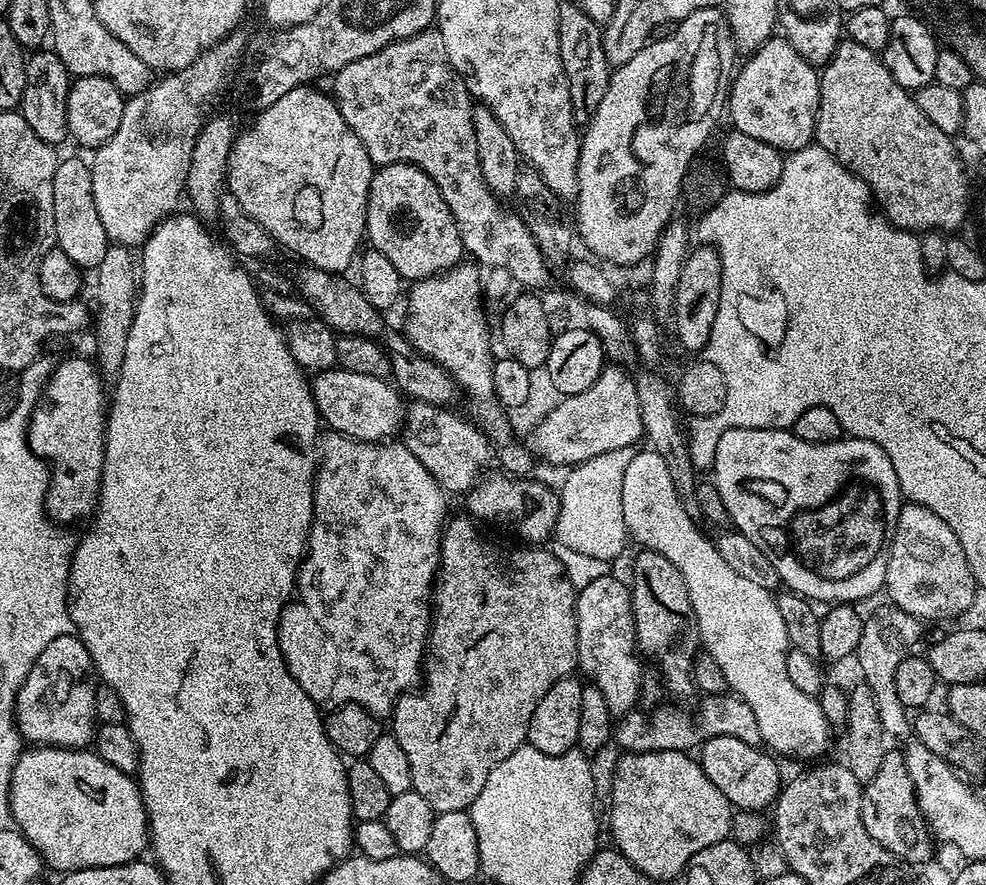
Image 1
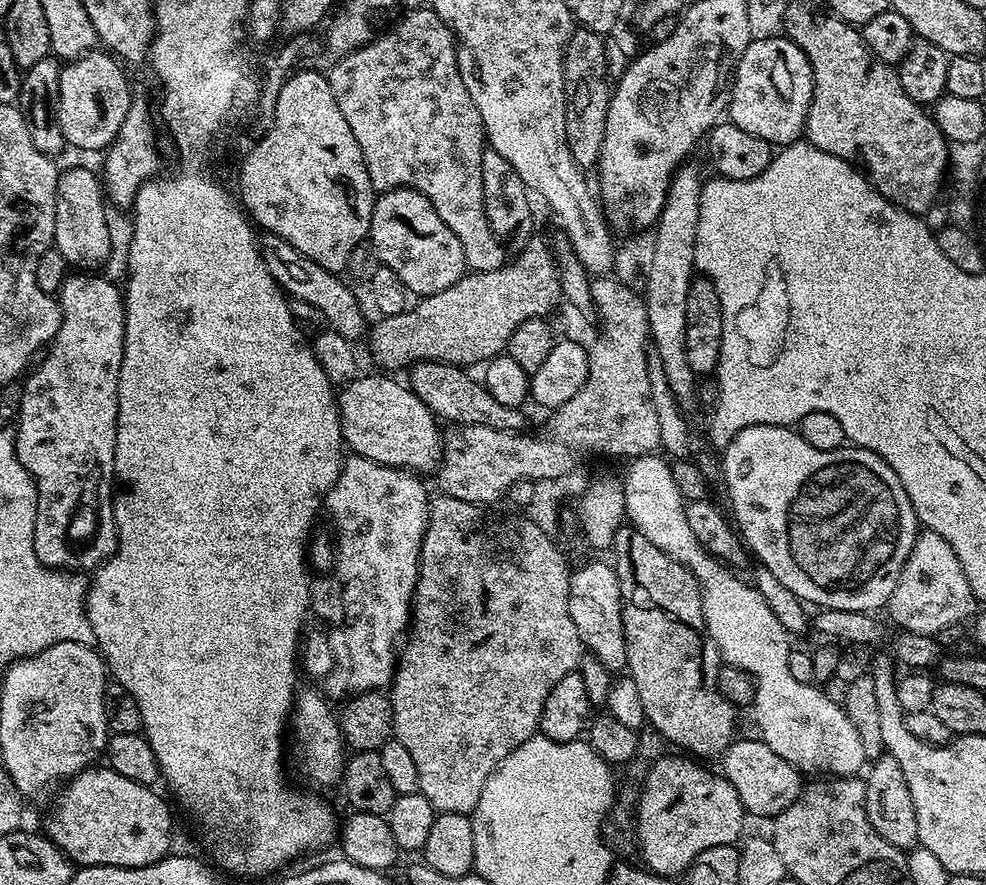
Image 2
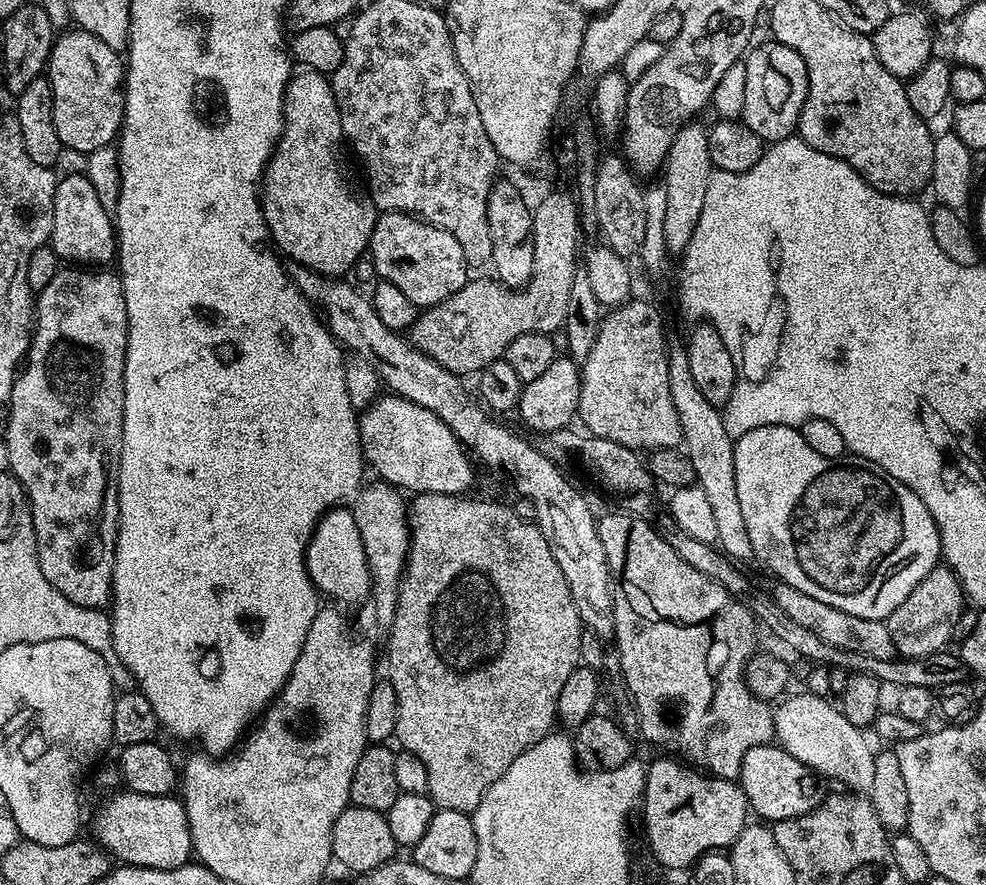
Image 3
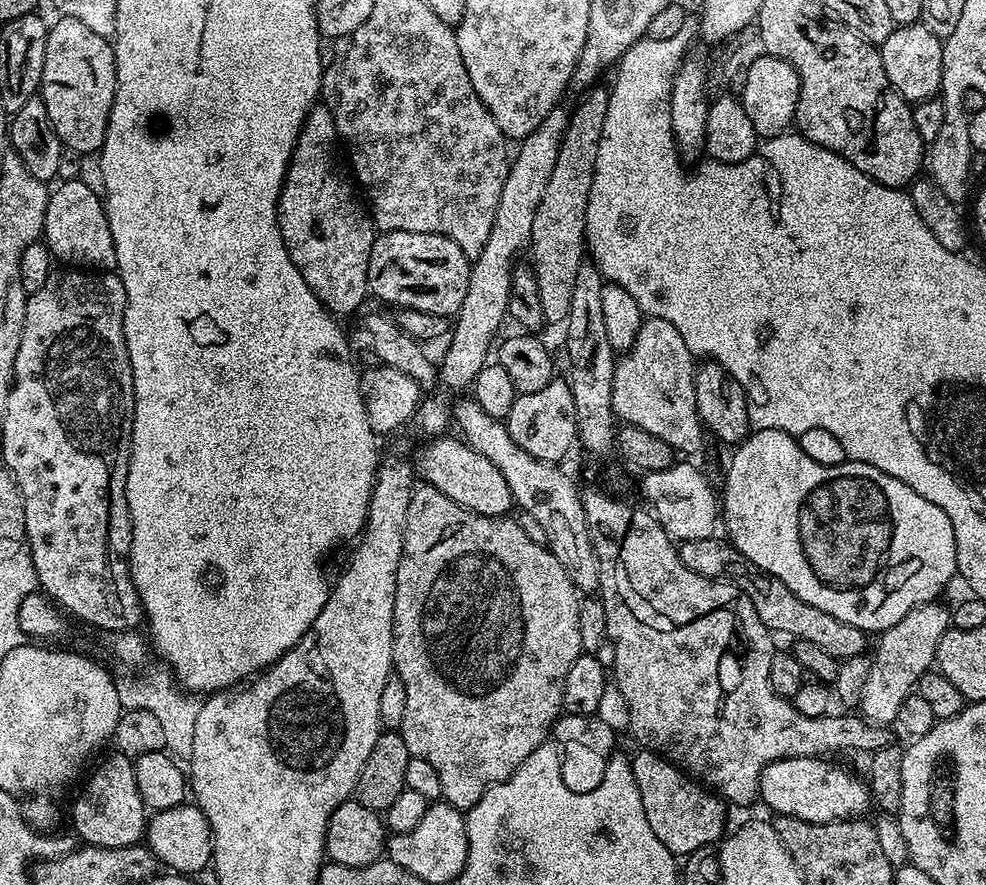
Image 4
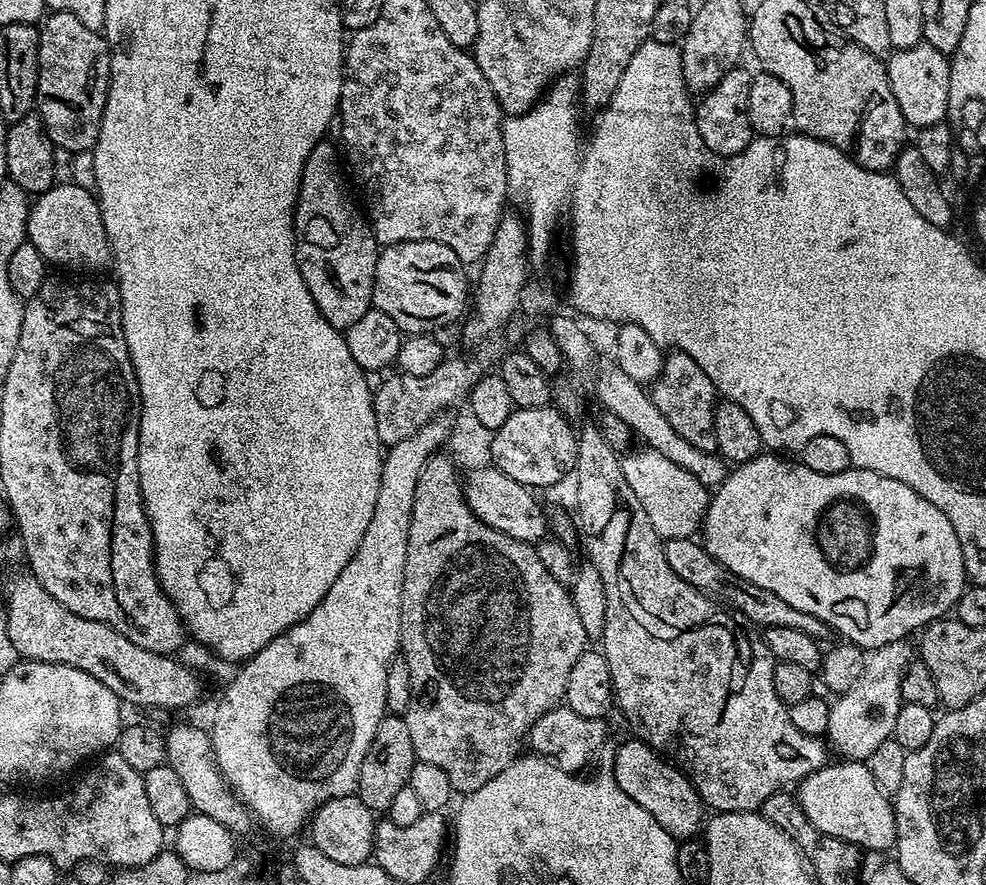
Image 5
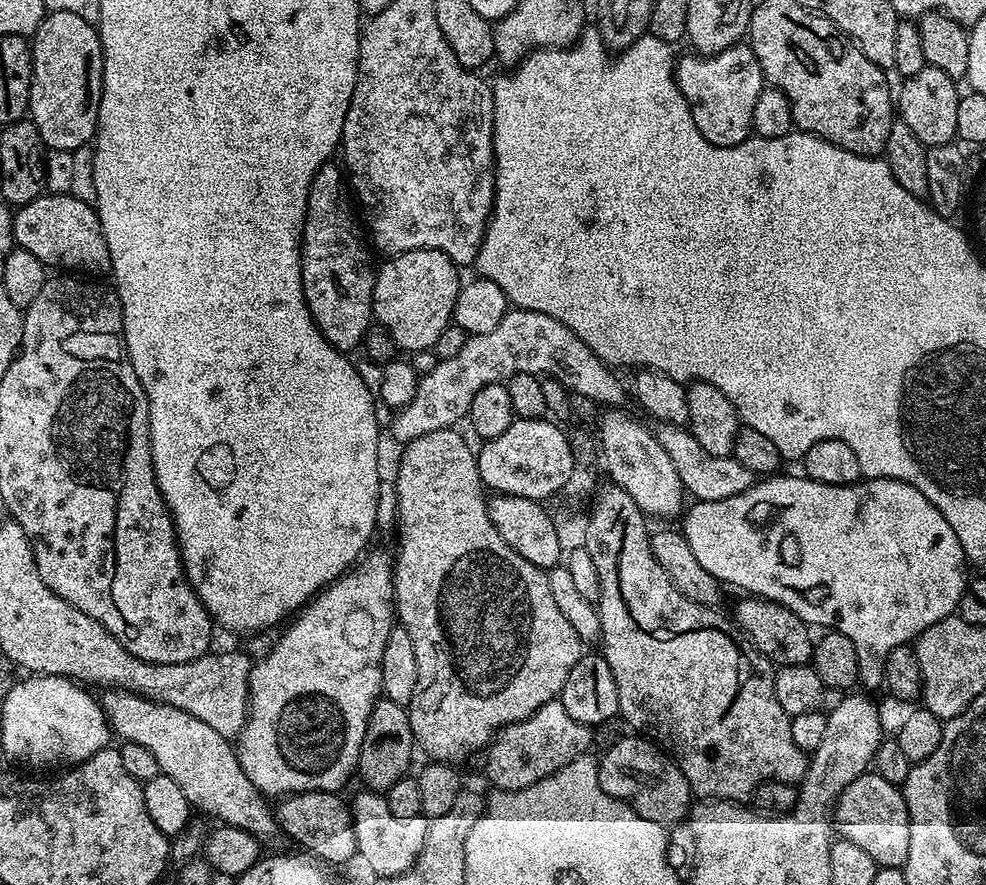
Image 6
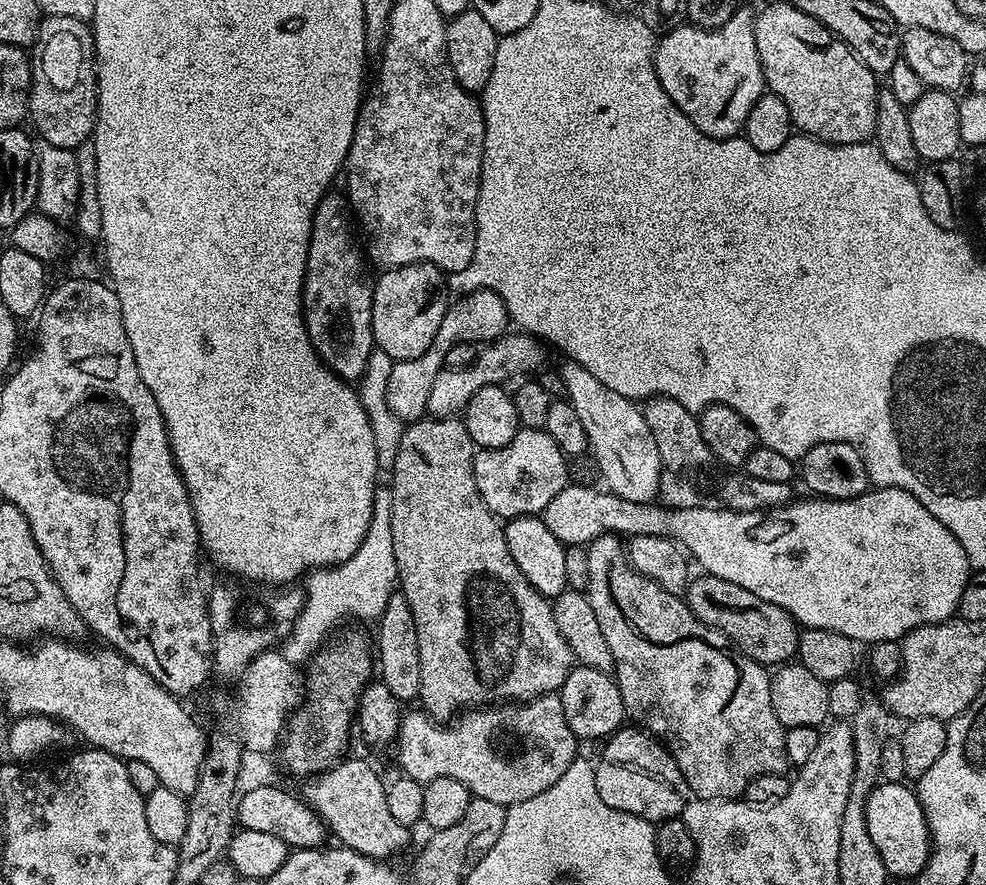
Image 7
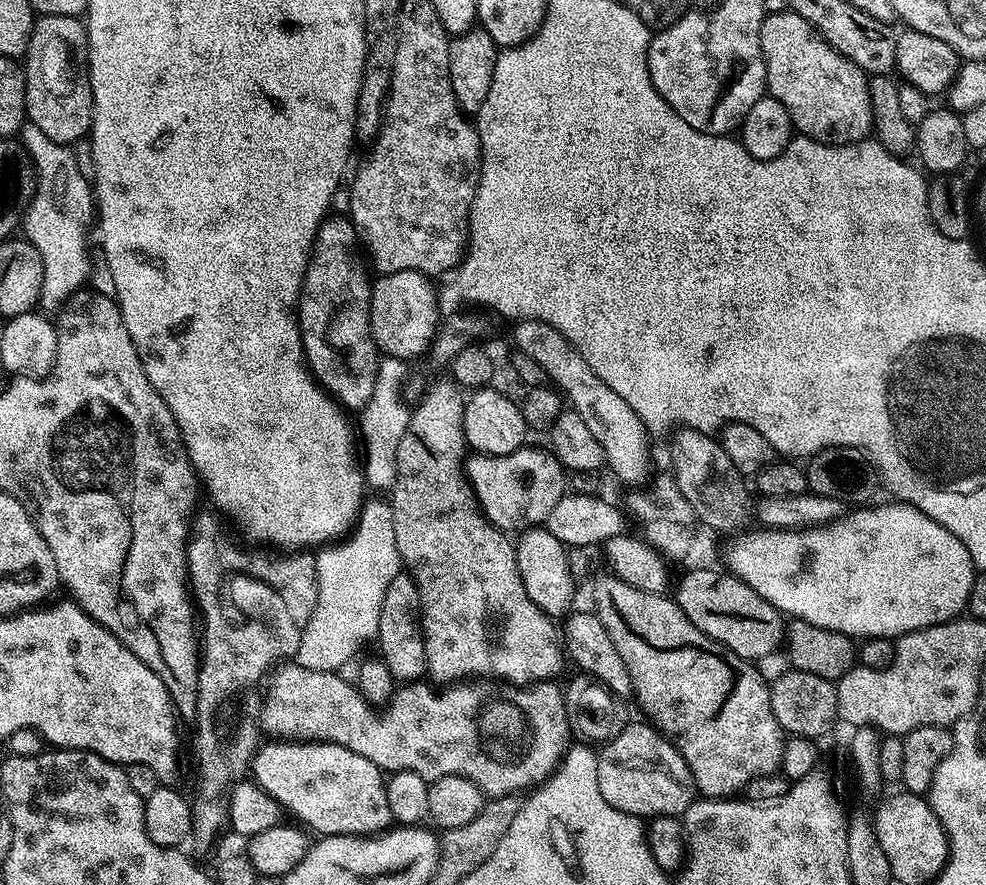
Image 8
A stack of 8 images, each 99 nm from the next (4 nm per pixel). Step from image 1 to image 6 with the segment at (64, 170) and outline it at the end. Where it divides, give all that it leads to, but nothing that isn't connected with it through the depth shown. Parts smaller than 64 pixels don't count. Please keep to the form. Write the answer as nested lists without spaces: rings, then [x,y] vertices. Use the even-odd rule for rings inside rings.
[[[41,194],[29,204],[21,204],[15,209],[12,225],[15,243],[30,254],[34,254],[34,258],[41,260],[45,266],[52,267],[53,264],[56,270],[79,270],[84,274],[109,271],[108,247],[100,229],[100,218],[96,214],[95,207],[87,201],[79,200],[71,194]]]

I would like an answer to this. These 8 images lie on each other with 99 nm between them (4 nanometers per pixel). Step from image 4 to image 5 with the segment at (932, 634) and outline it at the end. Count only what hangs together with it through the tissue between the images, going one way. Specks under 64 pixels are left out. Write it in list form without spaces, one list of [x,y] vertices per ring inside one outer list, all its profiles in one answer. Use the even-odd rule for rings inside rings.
[[[903,639],[881,648],[871,649],[865,655],[862,674],[858,674],[858,682],[854,682],[850,690],[839,693],[831,701],[830,726],[826,736],[830,741],[831,751],[835,755],[837,752],[837,757],[867,762],[879,744],[892,739],[894,718],[898,718],[898,710],[902,703],[900,699],[902,674],[914,659],[913,645],[911,648],[908,643],[907,639]]]

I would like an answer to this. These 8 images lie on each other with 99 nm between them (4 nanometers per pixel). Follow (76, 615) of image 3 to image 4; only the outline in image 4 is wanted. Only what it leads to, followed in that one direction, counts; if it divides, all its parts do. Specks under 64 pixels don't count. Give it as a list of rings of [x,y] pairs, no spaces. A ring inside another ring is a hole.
[[[116,634],[111,637],[112,652],[116,655],[117,662],[120,663],[120,673],[117,671],[114,679],[121,709],[150,710],[150,714],[158,717],[158,723],[162,725],[167,751],[176,758],[191,757],[194,750],[194,726],[198,723],[201,697],[184,690],[178,691],[174,684],[172,686],[168,682],[170,676],[167,671],[158,673],[156,680],[151,680],[144,672],[132,672],[132,667],[136,664],[136,655],[140,652],[134,637],[135,635],[132,634]]]

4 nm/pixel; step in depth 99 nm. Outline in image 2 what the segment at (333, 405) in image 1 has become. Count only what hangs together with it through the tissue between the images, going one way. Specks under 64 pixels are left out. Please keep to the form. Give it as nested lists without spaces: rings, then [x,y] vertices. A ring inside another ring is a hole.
[[[388,374],[357,375],[338,392],[340,425],[345,445],[355,455],[370,458],[391,468],[406,468],[425,474],[442,460],[442,431],[438,420],[412,392],[407,383],[399,384]]]

